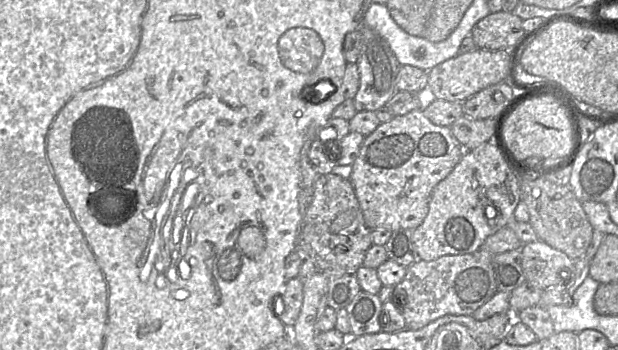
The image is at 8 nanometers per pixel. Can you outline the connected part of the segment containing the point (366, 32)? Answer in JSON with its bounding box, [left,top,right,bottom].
[353,23,402,111]

